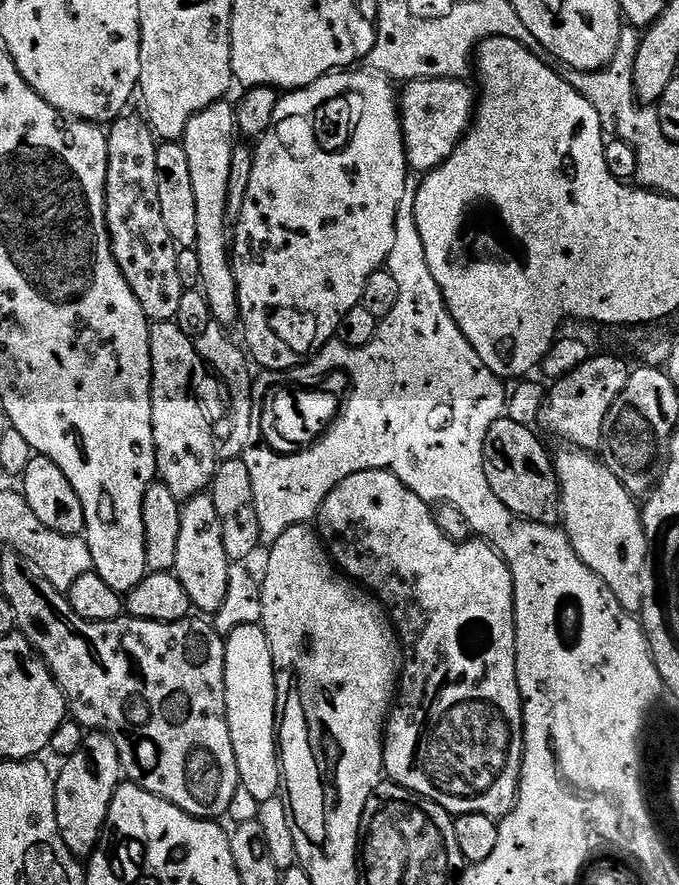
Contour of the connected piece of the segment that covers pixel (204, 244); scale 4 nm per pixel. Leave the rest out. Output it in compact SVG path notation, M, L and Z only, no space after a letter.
M221 98L190 118L186 126L182 143L186 150L186 162L190 162L190 183L194 186L194 210L198 210L198 234L194 251L198 272L232 272L230 259L230 234L222 234L222 202L230 202L230 189L226 182L234 182L232 155L236 152L238 129L236 127L236 110L227 99Z

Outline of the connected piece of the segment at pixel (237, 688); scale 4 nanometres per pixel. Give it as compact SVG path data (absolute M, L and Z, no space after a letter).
M259 623L240 624L226 636L224 681L230 738L238 758L243 791L248 791L256 802L276 798L282 788L282 765L278 755L276 675L276 667L272 663L272 647Z

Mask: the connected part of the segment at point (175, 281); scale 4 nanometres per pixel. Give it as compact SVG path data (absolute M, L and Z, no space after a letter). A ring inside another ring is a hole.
M116 126L109 129L107 190L104 199L104 213L107 216L108 235L111 238L112 253L118 262L127 284L134 290L139 305L147 314L149 321L165 323L178 315L179 304L184 293L182 274L178 266L178 245L170 234L162 217L159 203L157 180L157 141L149 128L130 130Z

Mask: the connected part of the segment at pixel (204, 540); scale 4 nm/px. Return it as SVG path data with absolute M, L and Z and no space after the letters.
M199 494L183 505L178 530L178 554L175 576L189 596L191 607L197 613L216 614L223 606L227 594L227 576L230 561L222 538L222 522L211 495Z

